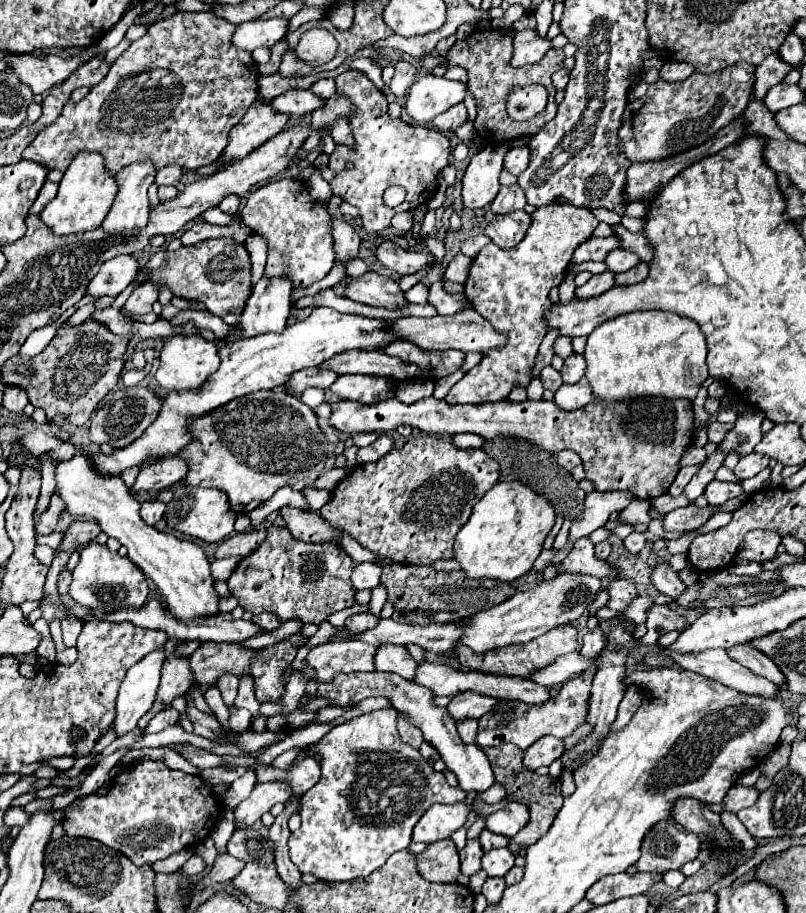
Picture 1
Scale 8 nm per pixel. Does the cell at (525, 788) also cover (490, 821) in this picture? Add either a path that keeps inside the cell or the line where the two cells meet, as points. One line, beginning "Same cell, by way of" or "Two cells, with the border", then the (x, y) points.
Two cells, with the border (509, 802), (521, 802), (522, 805), (528, 808), (527, 824), (525, 824), (522, 830), (519, 830), (518, 834), (509, 839)

